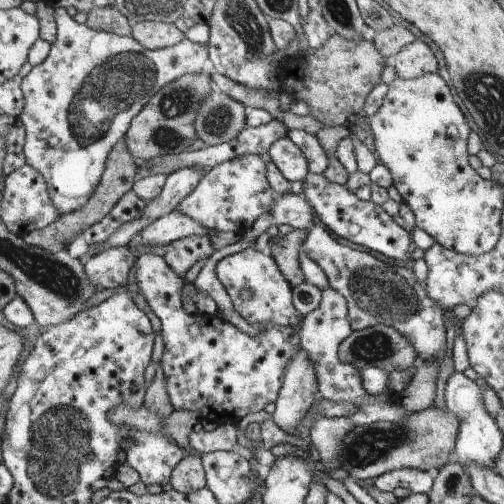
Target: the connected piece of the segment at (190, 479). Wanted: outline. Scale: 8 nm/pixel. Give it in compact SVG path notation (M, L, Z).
M188 454L172 474L170 483L173 490L186 495L205 488L207 476L204 476L205 468L202 468L202 462L198 456Z

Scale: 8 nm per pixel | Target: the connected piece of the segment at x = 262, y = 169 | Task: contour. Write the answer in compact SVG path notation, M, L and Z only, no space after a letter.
M252 154L238 156L236 159L209 168L199 186L176 208L176 211L189 215L212 233L231 231L242 234L262 214L271 210L277 198L277 194L267 178L267 166L268 162L262 158L262 155Z

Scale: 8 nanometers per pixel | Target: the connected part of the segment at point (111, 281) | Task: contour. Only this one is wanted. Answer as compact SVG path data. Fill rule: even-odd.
M126 247L108 248L84 262L87 282L94 284L95 290L116 289L127 283L136 260Z

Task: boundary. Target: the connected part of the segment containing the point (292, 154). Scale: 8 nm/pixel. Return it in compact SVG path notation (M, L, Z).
M288 136L274 142L268 154L271 162L291 184L303 182L309 174L305 157Z

